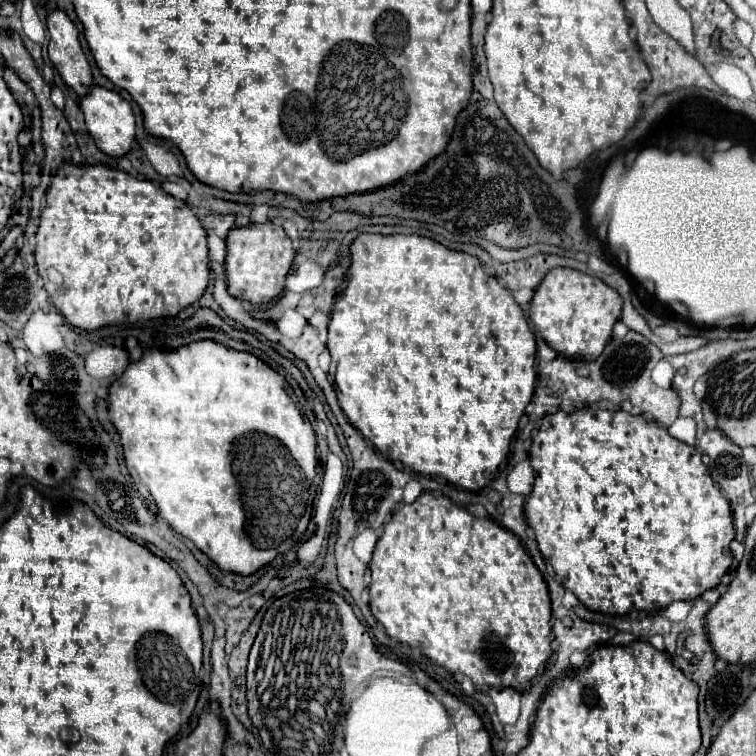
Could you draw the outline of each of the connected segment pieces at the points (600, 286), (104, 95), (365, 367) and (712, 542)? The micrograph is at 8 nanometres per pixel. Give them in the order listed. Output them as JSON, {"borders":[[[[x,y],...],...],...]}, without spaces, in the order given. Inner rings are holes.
{"borders":[[[[572,268],[550,270],[542,280],[542,286],[534,290],[530,304],[530,318],[536,324],[542,338],[560,356],[570,360],[594,360],[602,354],[604,346],[612,338],[612,328],[620,320],[622,296],[606,286],[600,278],[592,278]]],[[[92,86],[88,96],[82,98],[82,104],[80,104],[82,112],[84,112],[84,118],[86,118],[86,126],[96,142],[96,146],[112,156],[112,158],[122,158],[126,156],[132,148],[134,148],[134,142],[136,142],[136,120],[134,120],[134,112],[130,108],[130,104],[116,92],[112,90],[106,90],[106,88],[100,88],[100,86]]],[[[360,234],[352,242],[352,264],[348,270],[348,288],[342,290],[334,302],[330,324],[328,324],[328,350],[334,362],[334,382],[338,402],[352,422],[352,426],[370,442],[382,456],[390,460],[402,462],[416,474],[424,476],[442,476],[450,484],[464,488],[468,492],[478,492],[486,488],[498,470],[498,466],[506,460],[510,452],[510,444],[518,430],[518,420],[522,418],[526,406],[532,400],[534,384],[536,384],[536,340],[528,326],[528,320],[522,308],[514,302],[512,294],[498,284],[496,278],[488,276],[478,258],[448,250],[442,244],[422,238],[422,236],[380,236],[380,234]]],[[[582,408],[576,410],[574,414],[566,414],[558,410],[556,414],[550,414],[542,420],[542,426],[532,440],[532,450],[530,450],[530,464],[536,474],[536,482],[532,488],[532,494],[526,500],[526,514],[530,528],[536,534],[538,548],[544,556],[544,560],[554,568],[554,572],[560,576],[562,586],[576,594],[576,598],[592,612],[602,612],[602,614],[614,614],[614,616],[624,616],[630,614],[632,610],[638,612],[650,612],[658,614],[666,606],[670,606],[676,600],[696,600],[702,596],[706,590],[712,590],[720,584],[722,576],[730,570],[732,566],[732,552],[730,552],[730,542],[734,540],[734,524],[732,524],[732,510],[728,500],[722,496],[722,492],[714,486],[708,468],[702,462],[702,454],[688,444],[678,442],[676,438],[670,438],[668,430],[660,426],[658,422],[648,422],[642,416],[628,414],[624,410],[610,412],[610,410],[600,410],[600,408]]]]}

